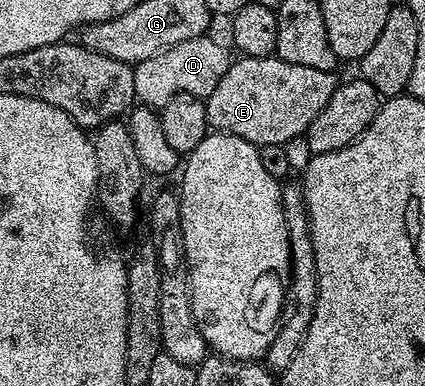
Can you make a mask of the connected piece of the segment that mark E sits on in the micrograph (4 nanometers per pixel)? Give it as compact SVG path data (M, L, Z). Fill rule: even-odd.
M277 55L273 57L244 57L231 60L224 79L216 83L216 91L204 98L210 129L216 133L236 135L259 147L284 147L292 139L303 136L340 81L334 73L316 71L316 67L300 67Z

